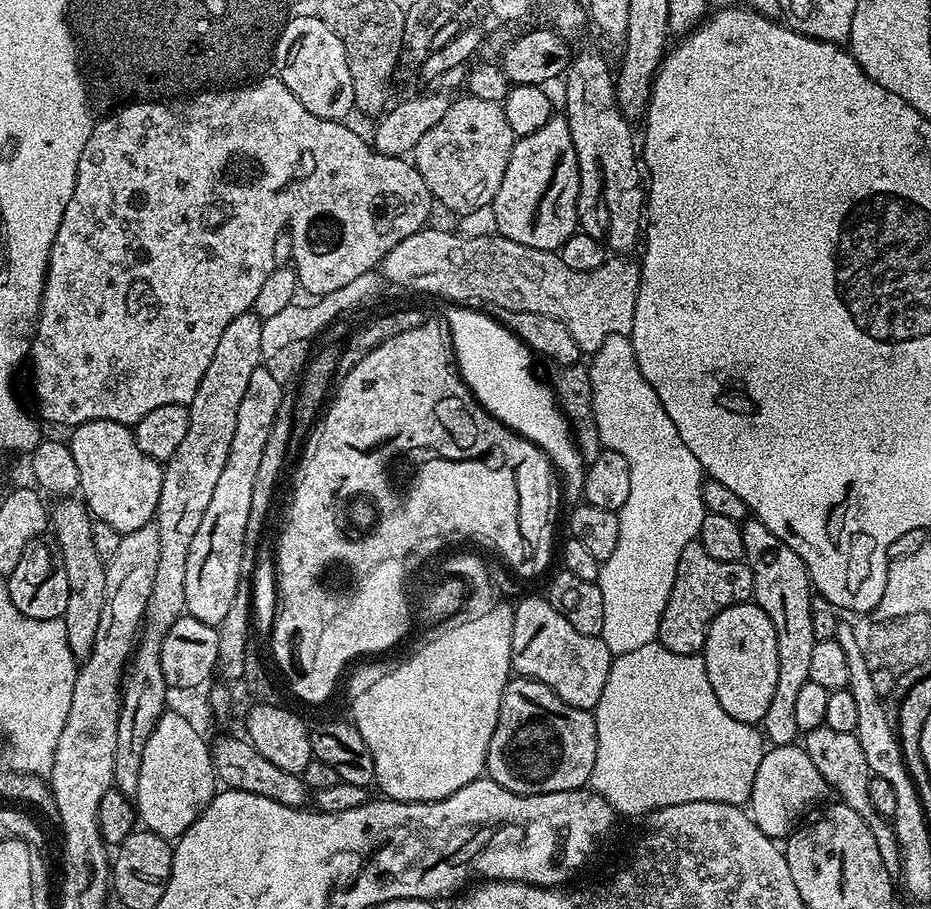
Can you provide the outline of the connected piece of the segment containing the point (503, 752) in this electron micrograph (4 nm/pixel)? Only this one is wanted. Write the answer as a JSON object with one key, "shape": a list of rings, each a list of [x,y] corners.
{"shape":[[[513,675],[502,694],[486,772],[498,786],[519,796],[575,792],[591,781],[597,750],[596,718],[589,709],[562,702],[542,682]]]}

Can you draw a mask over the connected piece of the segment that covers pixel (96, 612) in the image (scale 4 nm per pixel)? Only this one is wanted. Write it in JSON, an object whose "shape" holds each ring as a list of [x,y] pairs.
{"shape":[[[64,498],[60,504],[53,505],[50,512],[50,528],[53,539],[56,541],[62,554],[63,565],[66,569],[67,582],[67,602],[63,619],[66,626],[66,634],[68,634],[68,644],[70,650],[78,660],[83,660],[93,650],[94,638],[98,622],[100,622],[100,614],[102,614],[103,604],[105,604],[106,589],[106,567],[105,561],[96,550],[93,544],[92,516],[83,501],[76,498]]]}

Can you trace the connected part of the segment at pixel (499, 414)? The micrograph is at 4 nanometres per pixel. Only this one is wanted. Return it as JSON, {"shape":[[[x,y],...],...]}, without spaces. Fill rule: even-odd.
{"shape":[[[452,306],[446,319],[446,327],[450,333],[450,347],[456,354],[456,367],[472,395],[480,405],[518,435],[526,437],[532,444],[537,444],[546,454],[553,469],[558,473],[558,488],[568,500],[576,502],[584,495],[584,473],[586,462],[578,450],[576,440],[572,437],[572,429],[564,417],[564,410],[556,402],[556,393],[547,383],[544,384],[532,373],[533,353],[513,332],[509,332],[499,320],[491,315],[483,316],[480,312],[468,308],[472,306]]]}

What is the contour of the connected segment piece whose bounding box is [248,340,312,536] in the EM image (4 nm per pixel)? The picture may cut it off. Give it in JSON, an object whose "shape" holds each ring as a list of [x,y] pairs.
{"shape":[[[309,340],[290,342],[289,345],[282,346],[277,353],[268,356],[264,362],[264,367],[270,370],[270,374],[273,375],[273,377],[277,379],[278,384],[282,386],[283,400],[282,406],[279,407],[279,414],[276,416],[274,426],[270,430],[270,437],[267,438],[266,447],[262,454],[261,465],[258,466],[257,477],[254,478],[253,501],[250,504],[250,522],[248,523],[249,533],[254,536],[256,536],[256,533],[259,532],[264,524],[284,460],[287,461],[288,458],[289,438],[292,433],[293,402],[296,397],[300,375],[304,371],[304,364],[311,351],[311,345],[311,341]]]}

